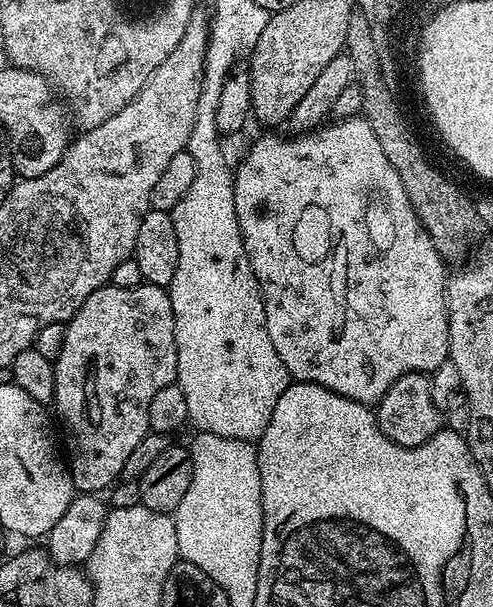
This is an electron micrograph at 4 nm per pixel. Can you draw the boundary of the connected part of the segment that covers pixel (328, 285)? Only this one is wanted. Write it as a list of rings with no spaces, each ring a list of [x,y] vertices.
[[[342,117],[338,123],[327,122],[325,125],[315,126],[313,129],[295,134],[295,139],[281,139],[278,135],[262,135],[250,147],[250,152],[242,159],[242,164],[237,164],[234,171],[234,200],[236,201],[236,221],[240,225],[240,233],[244,241],[244,249],[248,261],[252,265],[252,273],[256,273],[256,281],[258,288],[262,291],[262,300],[264,301],[264,313],[266,314],[266,324],[268,325],[268,337],[272,337],[272,349],[276,349],[276,353],[280,357],[280,361],[284,361],[284,365],[288,369],[291,380],[300,383],[315,383],[324,389],[328,389],[332,393],[340,393],[344,397],[348,397],[357,403],[365,403],[374,405],[379,402],[382,395],[388,393],[388,389],[400,377],[410,372],[433,373],[437,367],[447,366],[450,358],[450,310],[446,304],[446,284],[448,282],[447,264],[444,262],[441,253],[433,244],[432,237],[422,227],[421,222],[417,219],[416,213],[413,211],[412,205],[409,204],[408,196],[401,184],[400,176],[392,169],[391,162],[384,157],[384,152],[380,149],[380,142],[377,141],[376,135],[362,117]]]

